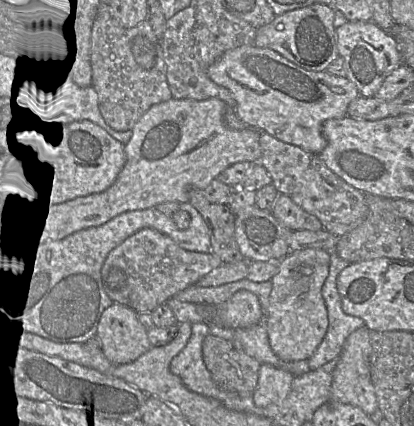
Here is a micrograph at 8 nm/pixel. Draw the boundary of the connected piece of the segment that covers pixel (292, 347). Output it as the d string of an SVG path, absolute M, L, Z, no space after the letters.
M303 249L289 253L279 263L278 273L271 279L273 288L268 307L267 331L271 348L284 361L309 360L323 341L328 329L328 313L322 287L329 274L330 252L323 249Z

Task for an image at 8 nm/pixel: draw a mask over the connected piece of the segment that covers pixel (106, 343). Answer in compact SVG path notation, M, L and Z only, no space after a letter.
M120 303L104 310L96 336L103 353L114 365L131 363L153 347L138 313Z

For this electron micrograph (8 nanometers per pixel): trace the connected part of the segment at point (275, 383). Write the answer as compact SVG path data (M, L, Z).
M262 364L252 399L257 407L281 403L288 395L295 376L270 364Z

